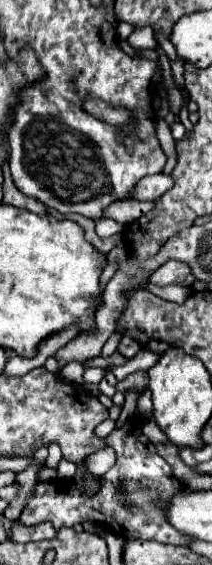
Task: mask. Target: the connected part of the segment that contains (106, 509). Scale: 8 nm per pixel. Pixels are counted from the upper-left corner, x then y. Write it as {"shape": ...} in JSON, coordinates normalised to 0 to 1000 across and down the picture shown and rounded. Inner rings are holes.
{"shape":[[[623,738],[604,749],[613,749],[604,763],[585,756],[557,756],[491,777],[491,784],[547,798],[547,823],[519,834],[528,837],[528,851],[509,851],[500,841],[481,841],[472,844],[472,865],[443,876],[406,876],[396,865],[349,851],[340,855],[330,851],[170,855],[160,873],[132,883],[132,890],[123,890],[123,897],[113,897],[104,912],[94,912],[94,922],[113,922],[113,929],[179,929],[189,922],[236,922],[236,926],[255,926],[264,936],[283,936],[283,933],[349,933],[358,926],[396,926],[396,922],[434,919],[434,922],[462,922],[481,929],[509,929],[519,940],[538,940],[547,947],[566,947],[585,954],[594,950],[642,950],[642,954],[726,954],[745,961],[802,961],[802,965],[887,965],[896,950],[849,950],[849,943],[830,943],[830,936],[811,936],[811,929],[792,929],[792,922],[774,922],[774,908],[736,908],[736,901],[708,901],[708,897],[679,901],[698,883],[755,880],[755,873],[774,873],[774,880],[792,880],[792,873],[821,873],[830,865],[858,865],[858,855],[840,855],[811,844],[802,823],[745,805],[736,788],[670,766],[679,745]],[[585,880],[604,883],[604,890],[623,897],[585,897],[585,890],[575,890]]]}

